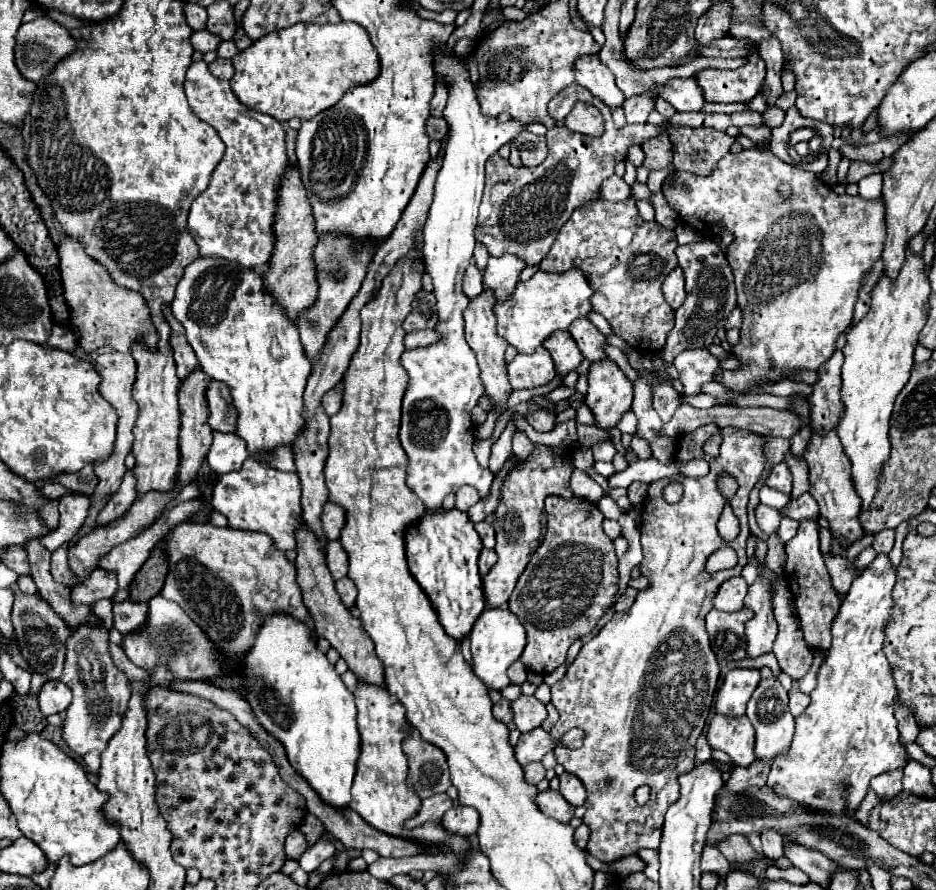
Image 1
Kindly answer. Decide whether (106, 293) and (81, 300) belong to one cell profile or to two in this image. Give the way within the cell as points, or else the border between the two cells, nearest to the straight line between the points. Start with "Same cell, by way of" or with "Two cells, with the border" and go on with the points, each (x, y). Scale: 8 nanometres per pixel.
Same cell, by way of (83, 288)

